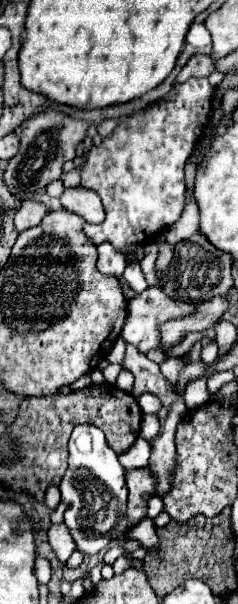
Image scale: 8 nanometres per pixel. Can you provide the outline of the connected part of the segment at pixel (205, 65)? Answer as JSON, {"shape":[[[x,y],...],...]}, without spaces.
{"shape":[[[193,54],[189,58],[189,62],[183,66],[183,70],[179,72],[179,76],[175,78],[175,84],[183,84],[185,80],[189,80],[191,76],[209,76],[213,72],[213,56],[205,56],[205,54]]]}

